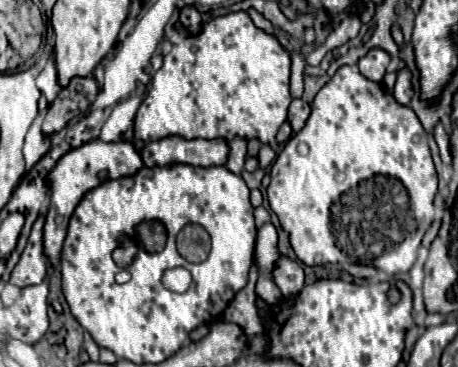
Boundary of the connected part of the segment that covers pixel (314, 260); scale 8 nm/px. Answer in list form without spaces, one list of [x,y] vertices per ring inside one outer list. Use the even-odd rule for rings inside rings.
[[[341,66],[335,76],[319,90],[319,94],[315,96],[313,104],[311,104],[313,112],[305,124],[305,128],[297,134],[293,134],[293,138],[287,142],[287,146],[283,148],[283,152],[277,156],[277,160],[273,162],[271,168],[271,184],[267,188],[267,198],[269,198],[269,206],[271,210],[279,216],[279,222],[283,226],[283,230],[289,232],[291,238],[291,246],[297,254],[297,258],[301,262],[305,262],[307,266],[319,266],[319,264],[371,264],[387,274],[397,274],[397,272],[409,272],[411,266],[417,260],[417,252],[421,246],[421,240],[425,236],[425,232],[429,230],[431,222],[433,222],[433,198],[437,194],[437,172],[431,160],[431,152],[429,152],[429,144],[427,144],[427,134],[421,126],[421,122],[417,120],[415,112],[407,106],[399,106],[395,102],[395,98],[383,90],[381,84],[367,80],[365,76],[361,76],[359,70],[351,68],[351,66]],[[305,142],[309,152],[307,154],[299,154],[297,152],[297,144]]]

